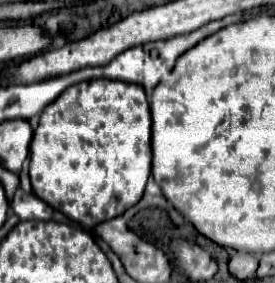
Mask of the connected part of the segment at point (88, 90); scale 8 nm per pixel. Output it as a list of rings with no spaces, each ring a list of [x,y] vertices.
[[[93,79],[65,89],[43,109],[31,141],[29,161],[35,195],[83,227],[91,229],[97,223],[125,213],[143,197],[151,175],[151,113],[143,87],[111,79]]]

